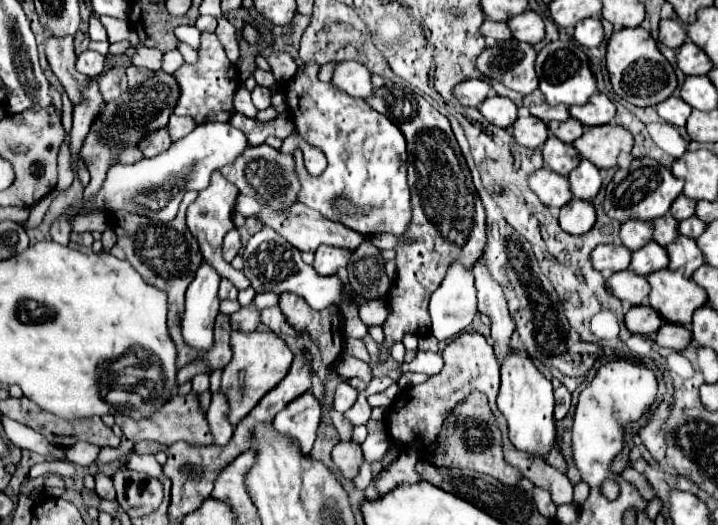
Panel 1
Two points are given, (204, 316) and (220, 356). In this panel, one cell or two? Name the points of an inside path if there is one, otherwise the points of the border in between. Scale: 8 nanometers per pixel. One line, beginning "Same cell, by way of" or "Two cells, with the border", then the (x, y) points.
Two cells, with the border (202, 353), (204, 351), (208, 351), (208, 349), (210, 349), (210, 347), (213, 345), (213, 330), (215, 320), (217, 317)

